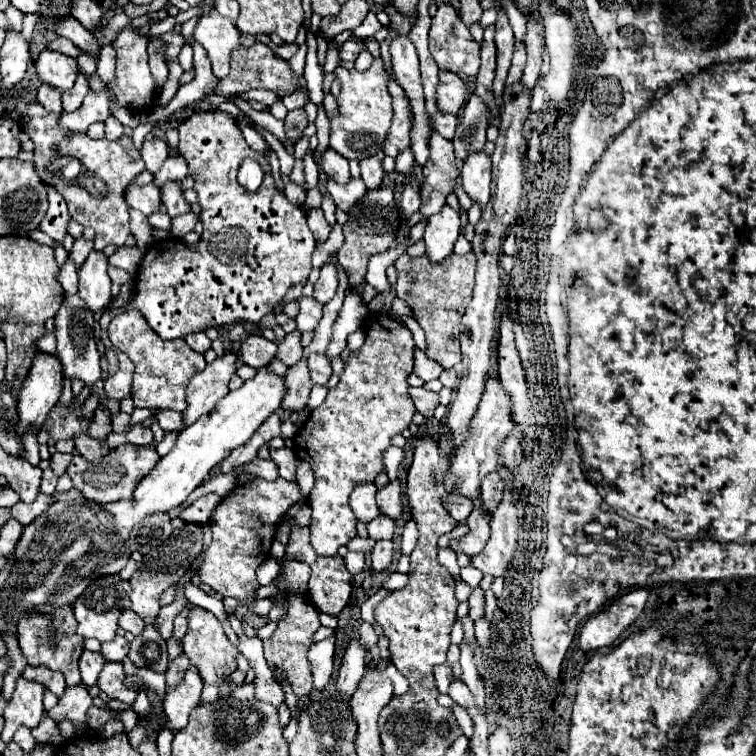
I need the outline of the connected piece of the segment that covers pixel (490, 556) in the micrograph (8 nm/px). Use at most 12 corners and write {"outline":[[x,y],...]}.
{"outline":[[497,468],[505,496],[491,514],[491,538],[471,558],[483,574],[503,576],[517,544],[513,472]]}

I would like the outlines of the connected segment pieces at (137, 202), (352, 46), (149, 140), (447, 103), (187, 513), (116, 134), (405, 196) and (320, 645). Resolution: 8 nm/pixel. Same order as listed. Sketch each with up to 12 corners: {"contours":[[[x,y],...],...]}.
{"contours":[[[155,184],[129,186],[127,204],[145,216],[159,210]],[[351,36],[339,50],[341,60],[357,60],[365,40]],[[147,134],[141,148],[145,168],[155,174],[167,160],[165,140]],[[441,70],[437,104],[457,114],[467,98],[465,82]],[[205,494],[187,506],[179,518],[207,524],[219,494]],[[109,116],[105,120],[105,138],[117,140],[123,136],[123,124]],[[407,182],[401,212],[411,218],[419,210],[419,188]],[[337,636],[309,650],[315,688],[323,690],[333,674]]]}

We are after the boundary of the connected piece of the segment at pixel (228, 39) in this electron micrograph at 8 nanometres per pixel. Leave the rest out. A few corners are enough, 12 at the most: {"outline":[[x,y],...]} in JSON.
{"outline":[[219,12],[199,18],[193,36],[213,74],[229,74],[239,30]]}

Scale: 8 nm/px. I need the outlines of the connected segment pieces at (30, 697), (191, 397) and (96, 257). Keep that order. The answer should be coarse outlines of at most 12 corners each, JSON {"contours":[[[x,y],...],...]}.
{"contours":[[[17,680],[5,708],[5,744],[25,724],[35,728],[43,716],[43,692],[37,682]],[[227,350],[187,386],[185,424],[229,394],[237,350]],[[93,250],[79,268],[79,298],[93,314],[111,302],[107,258]]]}

